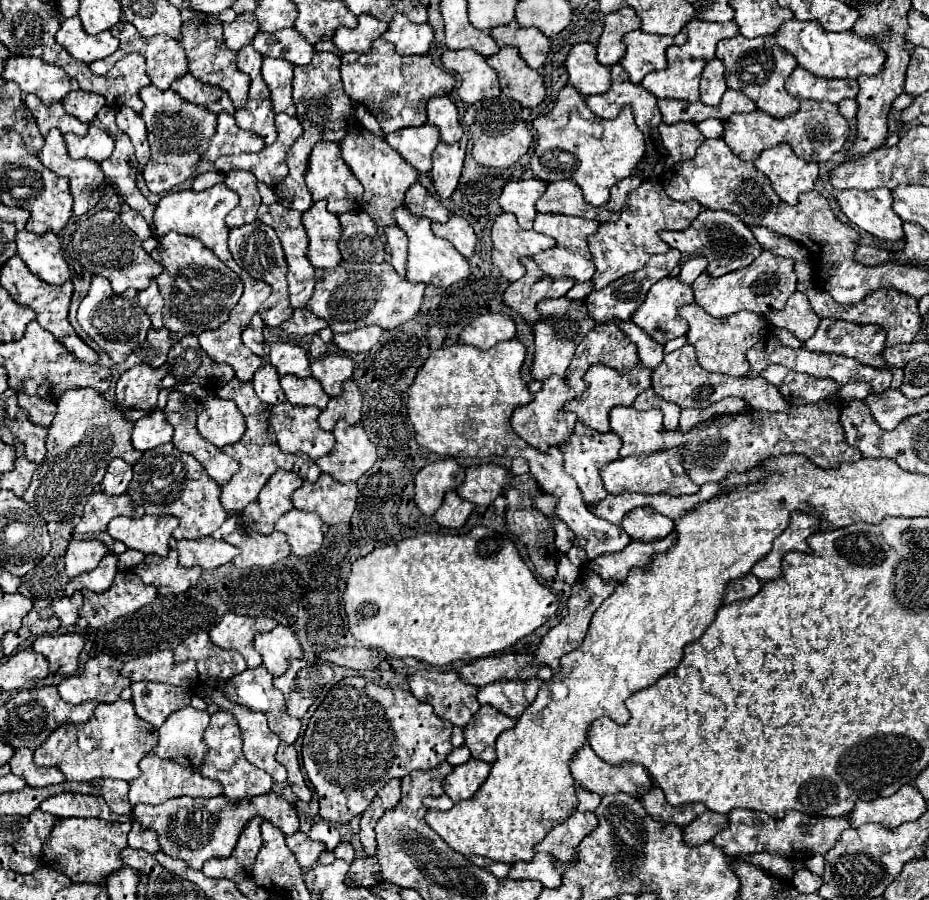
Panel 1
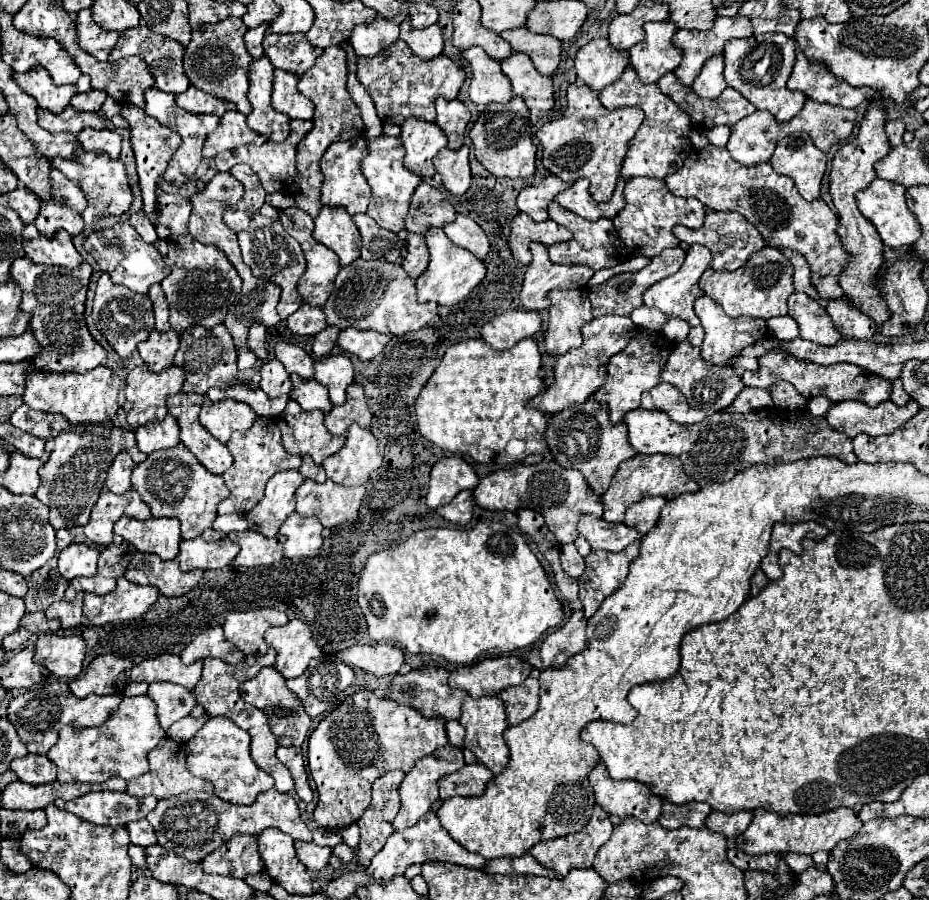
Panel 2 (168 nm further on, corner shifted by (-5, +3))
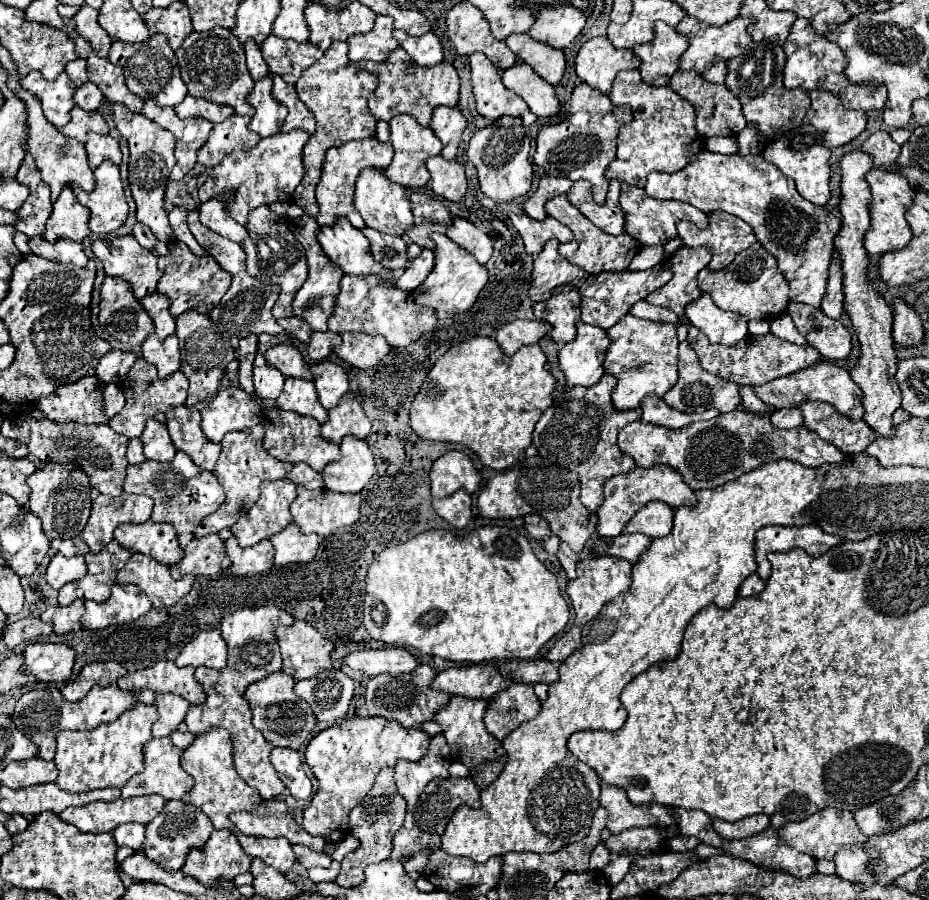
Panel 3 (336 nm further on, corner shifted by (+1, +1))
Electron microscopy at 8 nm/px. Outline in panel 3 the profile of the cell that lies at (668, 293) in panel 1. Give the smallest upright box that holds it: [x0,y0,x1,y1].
[646,246,710,320]

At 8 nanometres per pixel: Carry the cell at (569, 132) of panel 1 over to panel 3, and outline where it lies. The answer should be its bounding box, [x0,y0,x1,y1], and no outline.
[534,84,632,204]

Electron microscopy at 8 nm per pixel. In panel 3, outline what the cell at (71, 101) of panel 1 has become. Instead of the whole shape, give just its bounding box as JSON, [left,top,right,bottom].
[74,82,104,112]

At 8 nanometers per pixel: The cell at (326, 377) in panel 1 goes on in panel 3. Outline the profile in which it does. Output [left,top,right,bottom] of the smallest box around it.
[310,360,348,410]

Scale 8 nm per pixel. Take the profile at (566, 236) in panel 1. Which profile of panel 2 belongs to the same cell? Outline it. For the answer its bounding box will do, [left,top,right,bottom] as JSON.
[548,202,628,270]

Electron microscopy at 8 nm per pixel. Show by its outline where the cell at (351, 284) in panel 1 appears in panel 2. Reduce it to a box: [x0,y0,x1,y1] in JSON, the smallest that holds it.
[322,260,436,336]

